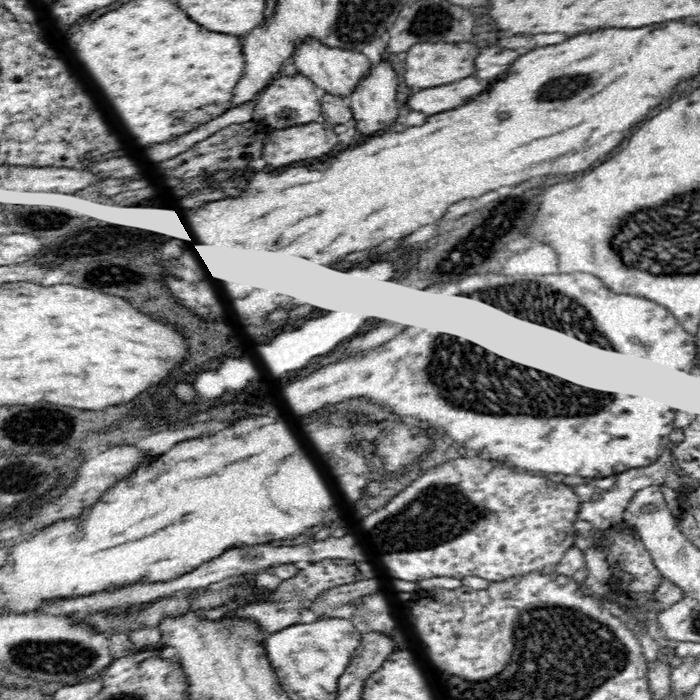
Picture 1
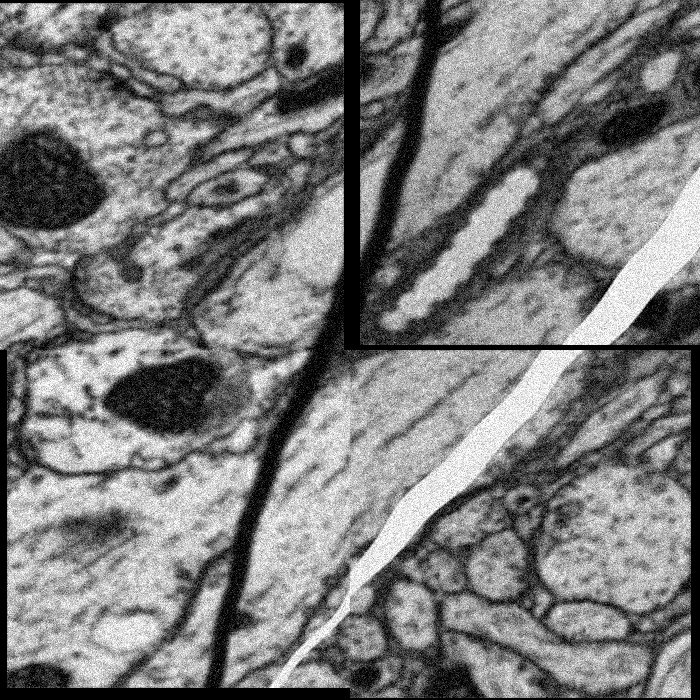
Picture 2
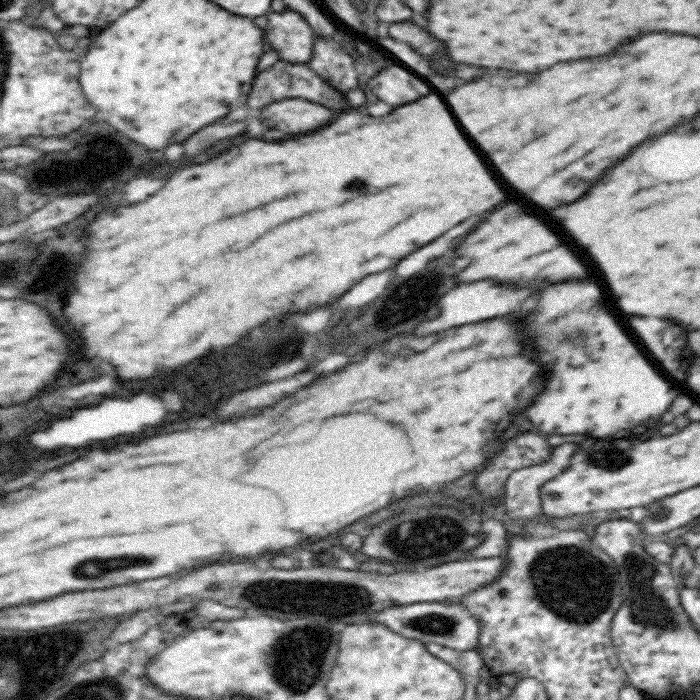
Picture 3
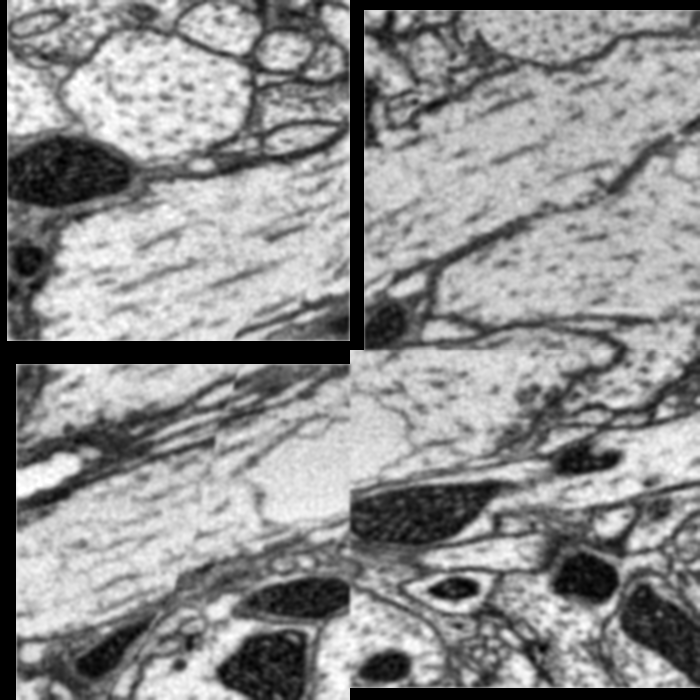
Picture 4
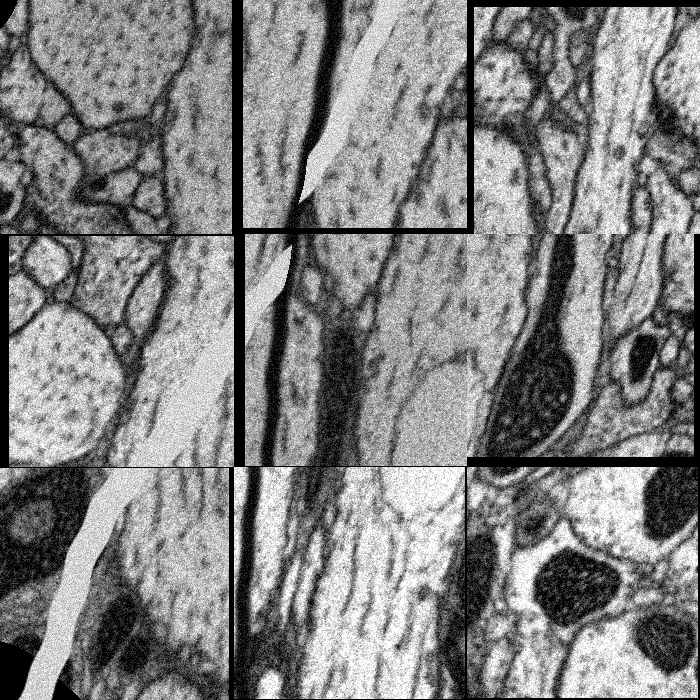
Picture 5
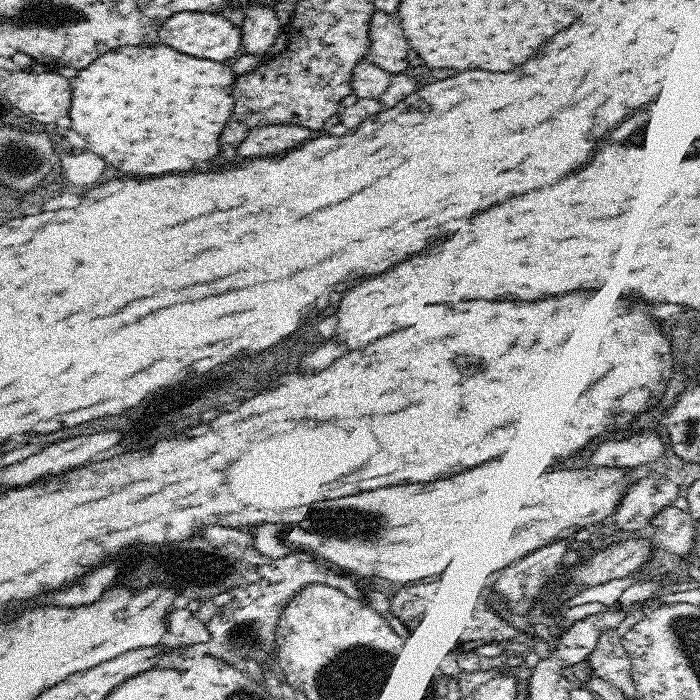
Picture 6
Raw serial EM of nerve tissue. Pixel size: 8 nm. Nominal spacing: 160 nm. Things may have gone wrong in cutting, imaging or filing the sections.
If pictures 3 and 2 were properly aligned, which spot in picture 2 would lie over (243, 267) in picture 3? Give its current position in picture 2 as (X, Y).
(446, 358)

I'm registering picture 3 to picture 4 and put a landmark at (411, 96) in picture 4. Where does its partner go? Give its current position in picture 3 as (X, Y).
(387, 69)

